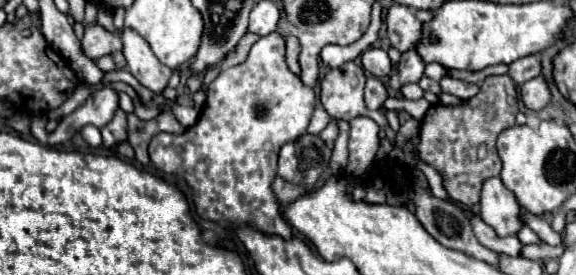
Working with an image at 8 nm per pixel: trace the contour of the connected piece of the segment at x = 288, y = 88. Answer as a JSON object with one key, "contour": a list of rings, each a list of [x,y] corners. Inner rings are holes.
{"contour":[[[271,32],[269,36],[263,36],[253,44],[243,64],[223,70],[211,82],[211,86],[207,88],[207,100],[201,116],[191,128],[187,128],[183,134],[161,132],[153,136],[149,144],[149,158],[157,170],[165,174],[177,174],[191,186],[195,208],[201,218],[221,224],[251,226],[263,234],[291,240],[293,230],[281,216],[281,206],[271,190],[271,184],[277,174],[279,148],[285,142],[297,140],[297,136],[305,134],[313,108],[315,92],[307,88],[301,78],[289,70],[285,62],[285,40],[277,36],[277,32]]]}

